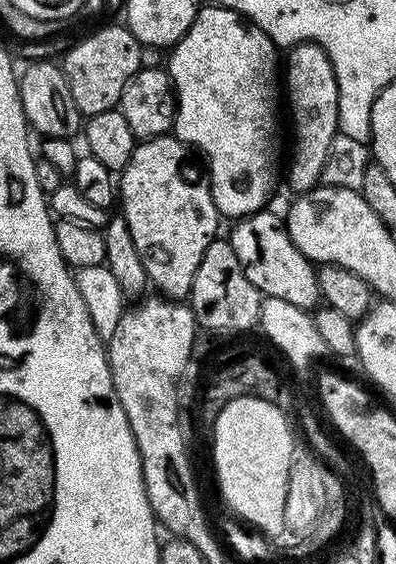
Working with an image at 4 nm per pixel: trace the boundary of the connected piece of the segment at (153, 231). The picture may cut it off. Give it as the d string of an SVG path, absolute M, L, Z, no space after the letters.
M174 136L143 141L135 145L118 184L120 216L128 224L128 232L132 232L149 285L171 300L189 299L204 248L219 233L220 215L209 185L193 186L182 178L182 157L186 153L187 147Z

